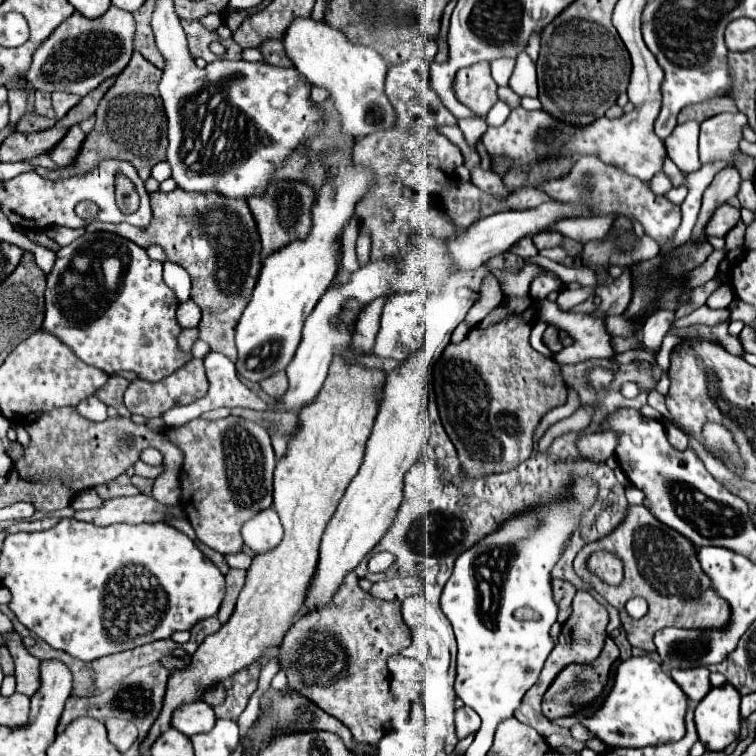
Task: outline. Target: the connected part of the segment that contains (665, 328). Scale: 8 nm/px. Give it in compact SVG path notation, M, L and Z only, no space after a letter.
M658 311L658 313L654 313L646 321L646 325L642 327L642 343L648 349L652 349L654 353L658 353L664 335L672 329L672 323L674 323L674 311Z

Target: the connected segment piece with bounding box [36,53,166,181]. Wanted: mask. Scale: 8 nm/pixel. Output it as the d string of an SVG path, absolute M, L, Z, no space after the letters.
M134 53L128 67L118 75L116 83L102 97L96 111L96 125L88 133L74 167L54 171L36 167L36 172L45 179L57 181L72 175L86 175L86 171L94 169L98 159L122 159L134 165L140 179L148 179L152 167L166 157L166 111L158 93L160 77L162 71L158 67L142 59L142 55Z

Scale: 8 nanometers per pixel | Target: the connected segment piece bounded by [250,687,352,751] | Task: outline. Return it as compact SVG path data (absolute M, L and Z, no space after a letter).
M284 689L284 695L270 699L270 703L262 709L262 717L260 717L260 729L252 735L252 743L250 743L250 751L258 751L262 747L264 741L274 739L280 733L306 733L306 731L330 731L336 733L338 737L342 737L342 741L346 743L346 747L352 747L352 735L350 731L332 715L328 715L326 711L322 711L316 703L312 703L310 699L296 695L296 691L292 689Z

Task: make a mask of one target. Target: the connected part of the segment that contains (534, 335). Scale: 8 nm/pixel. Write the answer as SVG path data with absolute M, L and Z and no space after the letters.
M538 321L536 323L536 325L532 328L530 334L530 344L539 353L543 354L546 357L551 357L552 352L545 346L542 340L543 333L547 326L548 324L542 321Z

